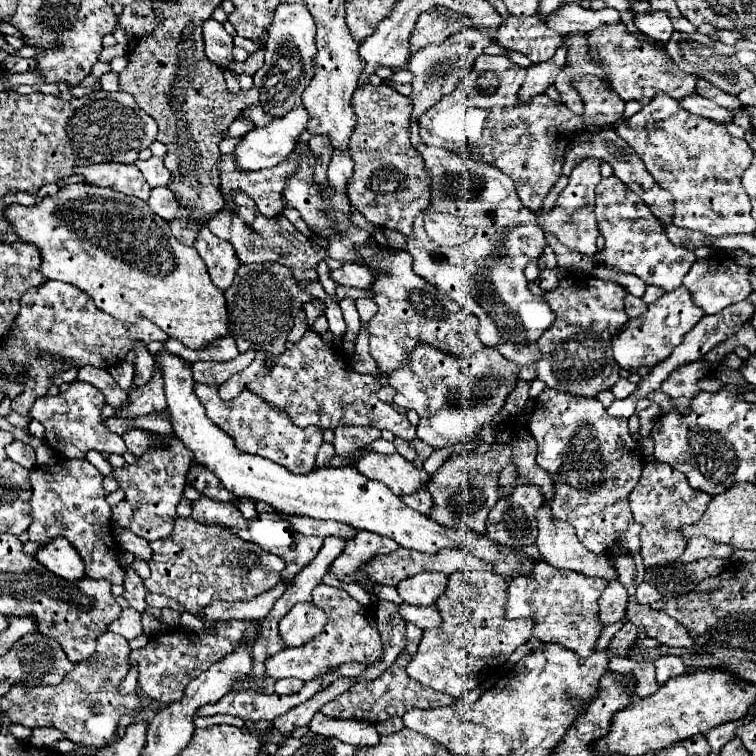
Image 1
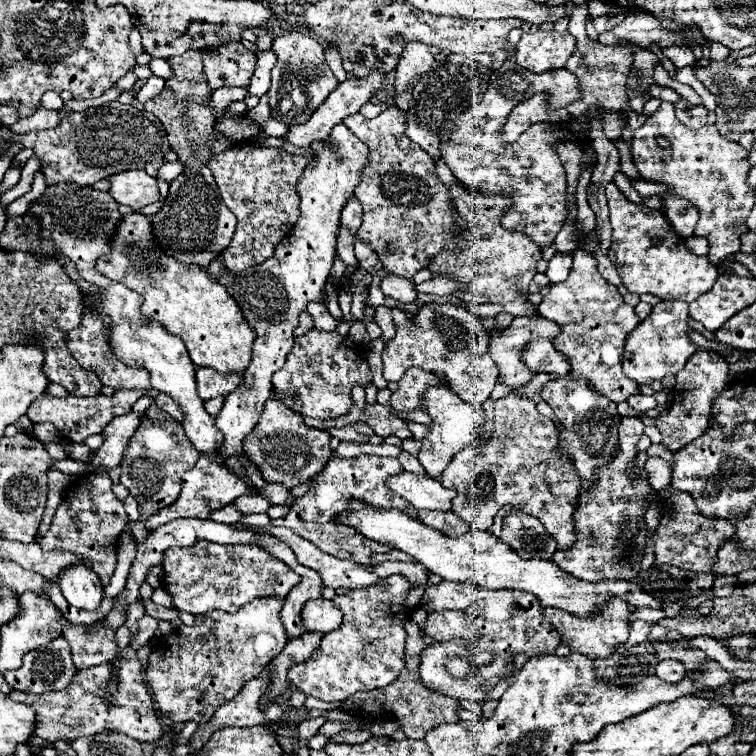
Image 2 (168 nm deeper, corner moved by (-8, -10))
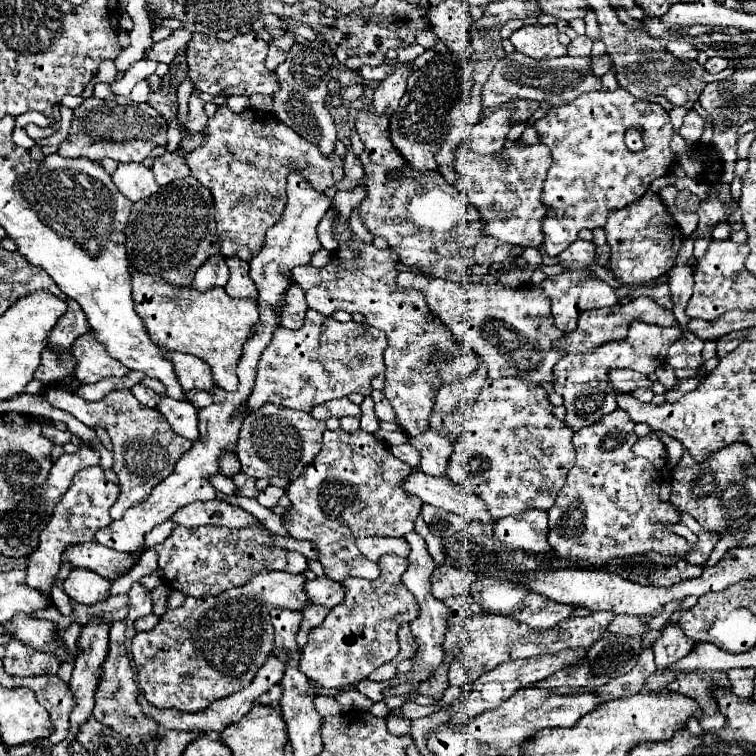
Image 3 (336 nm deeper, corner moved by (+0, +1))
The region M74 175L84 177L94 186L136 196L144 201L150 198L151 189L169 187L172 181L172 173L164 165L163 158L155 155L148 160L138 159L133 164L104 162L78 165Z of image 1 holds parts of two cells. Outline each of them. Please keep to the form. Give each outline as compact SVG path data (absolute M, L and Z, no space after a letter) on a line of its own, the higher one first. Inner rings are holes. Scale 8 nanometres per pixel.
M152 155L148 160L138 159L133 164L140 170L146 182L148 182L150 189L169 187L169 184L171 184L172 173L164 165L163 158Z
M118 162L92 163L75 166L74 175L84 177L94 186L112 189L127 196L136 196L148 201L151 189L135 164Z

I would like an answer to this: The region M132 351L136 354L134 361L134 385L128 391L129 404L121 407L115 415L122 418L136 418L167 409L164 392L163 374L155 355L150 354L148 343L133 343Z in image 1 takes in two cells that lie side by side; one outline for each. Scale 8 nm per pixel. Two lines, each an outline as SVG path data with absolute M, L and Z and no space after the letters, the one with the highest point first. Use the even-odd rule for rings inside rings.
M137 341L133 343L132 351L136 354L134 361L134 385L139 387L151 381L155 369L155 355L150 354L148 343Z
M157 361L151 381L143 386L132 387L128 395L129 404L115 412L117 417L139 419L141 416L167 409L163 374Z

